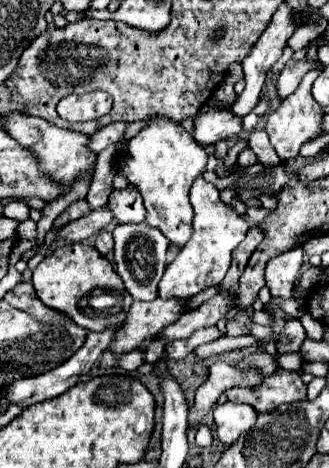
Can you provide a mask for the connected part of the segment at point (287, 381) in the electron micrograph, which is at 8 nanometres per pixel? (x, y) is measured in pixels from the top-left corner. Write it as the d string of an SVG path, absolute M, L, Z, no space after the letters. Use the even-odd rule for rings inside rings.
M276 369L276 375L264 379L260 387L252 389L228 389L228 401L232 403L248 403L258 413L268 413L280 407L282 403L294 403L306 399L306 383L300 379L300 373L288 369Z

